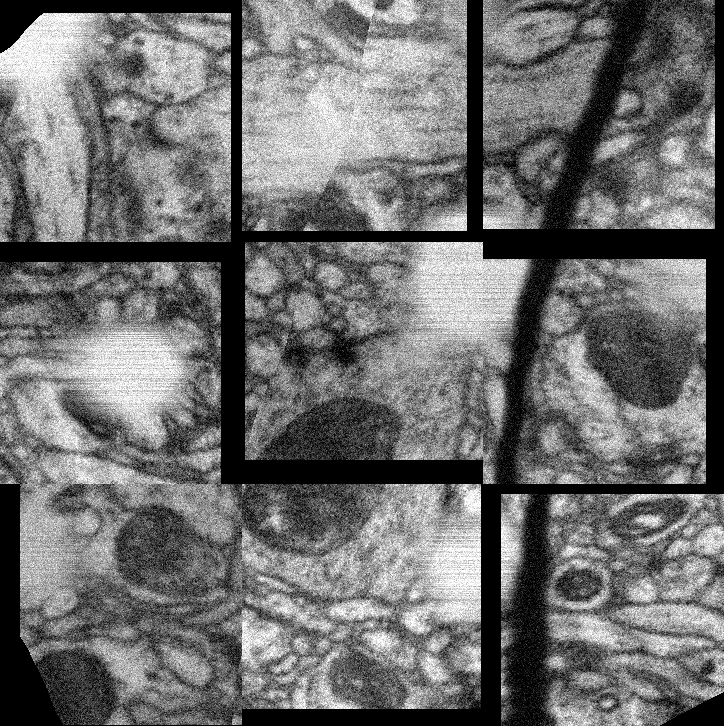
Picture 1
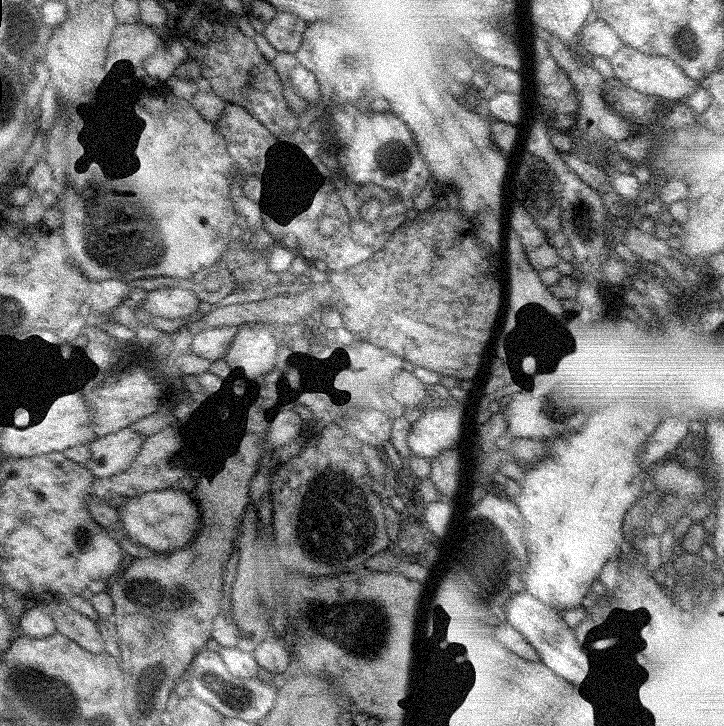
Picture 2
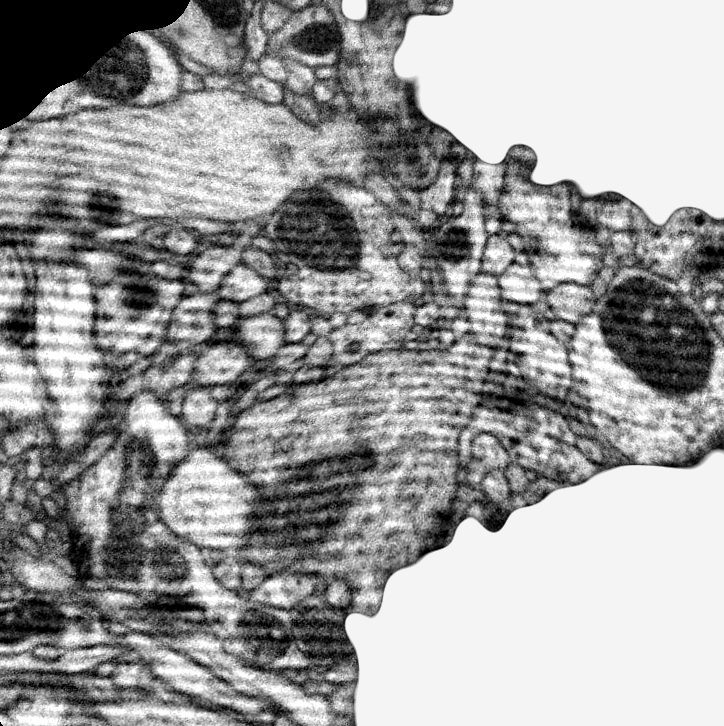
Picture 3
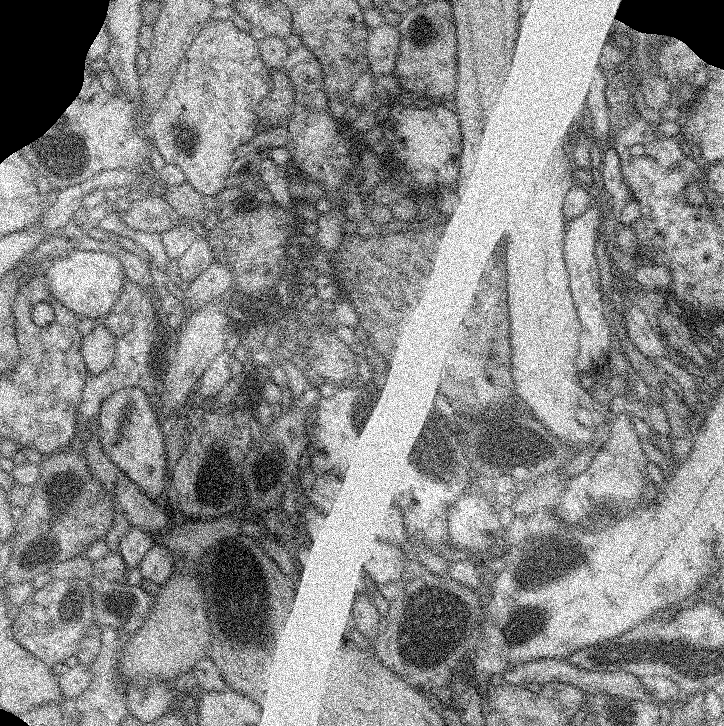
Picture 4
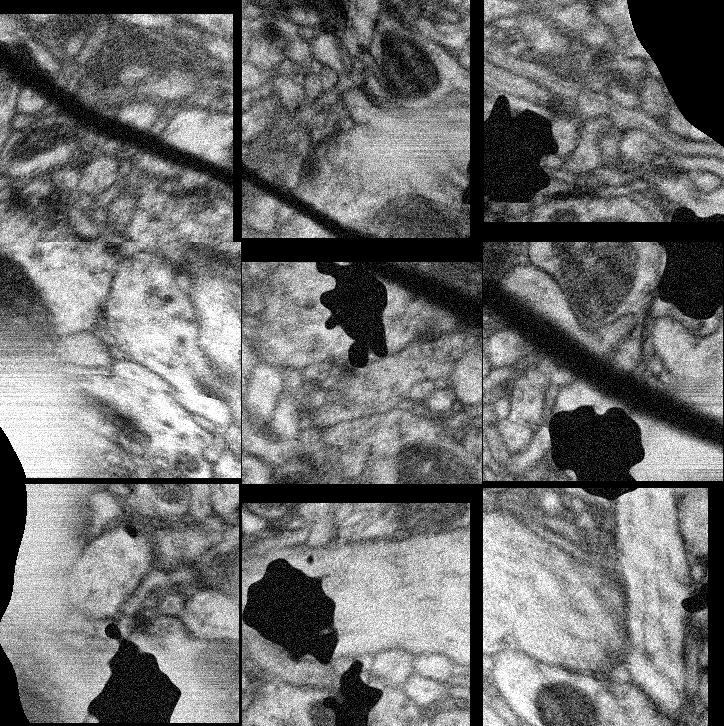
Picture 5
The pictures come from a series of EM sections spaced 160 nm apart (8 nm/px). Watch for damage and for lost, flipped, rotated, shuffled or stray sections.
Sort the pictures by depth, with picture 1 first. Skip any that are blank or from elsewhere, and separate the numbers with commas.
1, 5, 3, 2, 4

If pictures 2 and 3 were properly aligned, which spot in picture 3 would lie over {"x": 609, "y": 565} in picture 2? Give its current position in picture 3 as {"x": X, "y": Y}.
{"x": 30, "y": 377}

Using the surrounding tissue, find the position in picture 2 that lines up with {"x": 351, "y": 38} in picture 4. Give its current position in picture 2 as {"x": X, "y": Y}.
{"x": 263, "y": 80}

